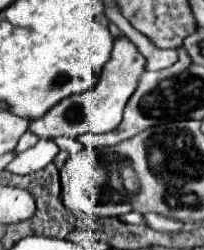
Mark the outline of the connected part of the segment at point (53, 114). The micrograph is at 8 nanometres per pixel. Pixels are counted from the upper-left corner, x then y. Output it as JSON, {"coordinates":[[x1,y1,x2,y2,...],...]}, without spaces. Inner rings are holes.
{"coordinates":[[118,38,114,40,114,50,112,50,112,58,110,62,104,66,102,76,98,80,98,86,92,86,90,90,70,96,62,102,58,102,58,106,50,108,42,118,30,122,30,130,32,134,36,134,38,138,56,138,56,136,68,136,68,138,78,138,86,132,110,132,114,130,120,120,122,120,122,110,128,102,128,98,134,94,136,84,138,84,138,76,144,72,144,64,146,60,140,58,138,50,134,50,134,46,130,46,128,38]]}

